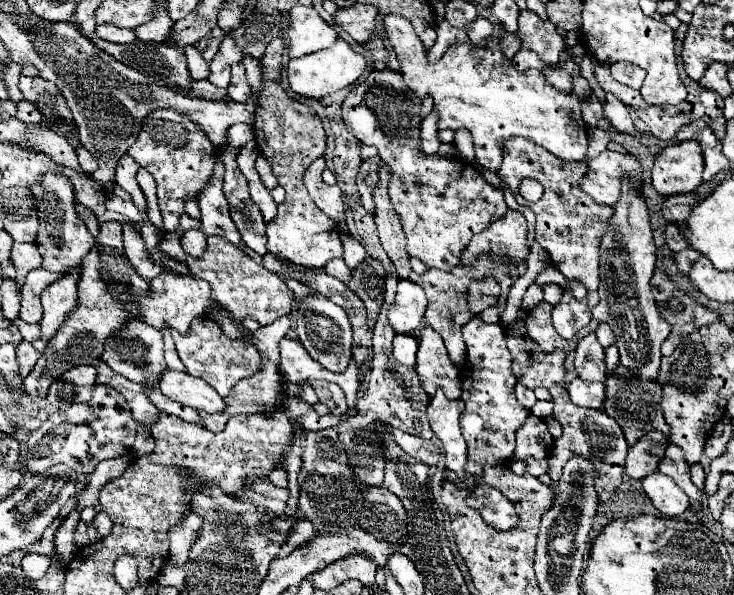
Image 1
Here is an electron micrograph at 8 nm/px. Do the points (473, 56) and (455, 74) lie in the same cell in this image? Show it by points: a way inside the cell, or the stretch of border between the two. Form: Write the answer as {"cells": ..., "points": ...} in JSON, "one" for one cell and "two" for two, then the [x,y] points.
{"cells":"one","points":[[467,69]]}

